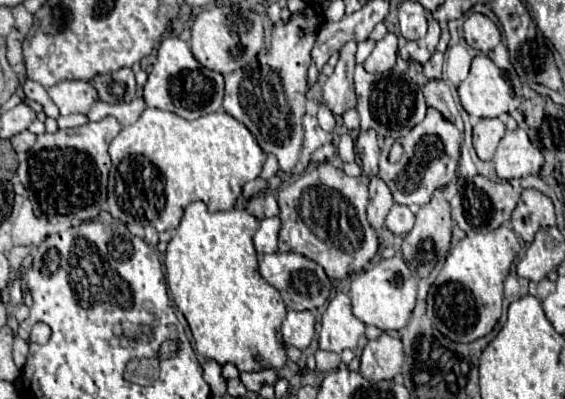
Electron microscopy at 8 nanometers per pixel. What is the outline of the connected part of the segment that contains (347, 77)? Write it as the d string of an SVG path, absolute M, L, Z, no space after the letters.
M349 41L341 47L335 71L323 85L323 101L337 117L343 115L347 109L355 107L353 69L355 69L355 41Z

